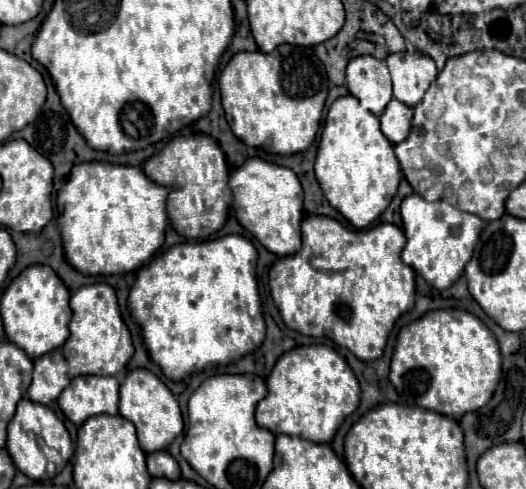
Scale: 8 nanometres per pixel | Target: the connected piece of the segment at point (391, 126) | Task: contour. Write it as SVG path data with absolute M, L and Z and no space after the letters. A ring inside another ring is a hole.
M391 100L391 104L387 104L381 116L381 132L391 144L401 144L409 136L411 120L413 120L413 110L399 100Z

